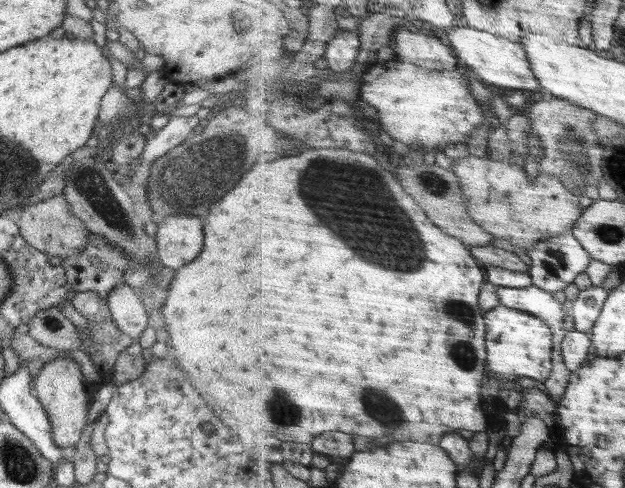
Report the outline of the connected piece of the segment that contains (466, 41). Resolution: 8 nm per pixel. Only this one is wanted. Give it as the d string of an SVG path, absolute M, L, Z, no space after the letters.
M459 25L449 30L448 39L462 64L469 69L475 69L473 73L477 73L487 83L493 83L499 87L511 87L511 89L533 89L533 91L537 91L539 87L544 89L539 77L536 77L533 71L531 59L527 56L522 43L469 25Z

